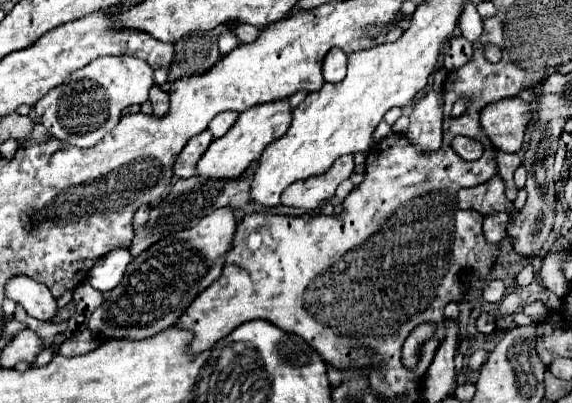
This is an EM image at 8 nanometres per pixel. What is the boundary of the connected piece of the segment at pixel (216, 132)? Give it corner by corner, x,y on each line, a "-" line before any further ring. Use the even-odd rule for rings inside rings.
225,111
225,113
217,115
217,117
209,123
209,127
207,127
207,129
213,133
213,137
215,137
215,139
219,139
219,137
223,137
223,135
227,133
227,129
235,123
237,115
239,115
239,113
235,113
235,111

